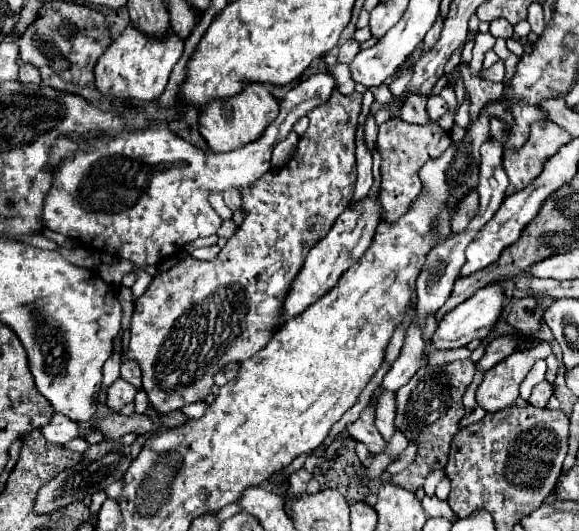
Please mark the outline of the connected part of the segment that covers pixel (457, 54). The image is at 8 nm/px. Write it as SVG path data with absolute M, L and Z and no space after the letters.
M466 41L463 42L461 46L453 53L452 57L445 66L444 75L448 78L447 86L451 84L453 69L461 62L461 53L465 43Z

